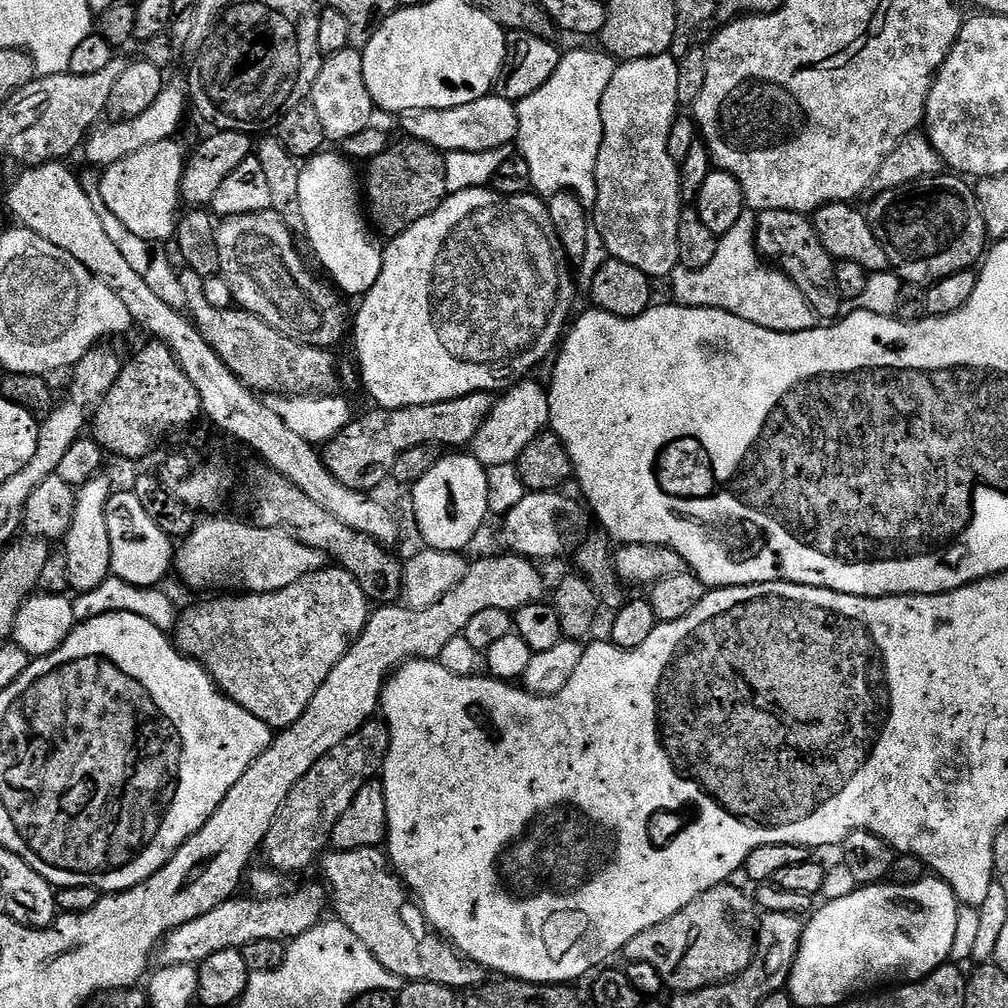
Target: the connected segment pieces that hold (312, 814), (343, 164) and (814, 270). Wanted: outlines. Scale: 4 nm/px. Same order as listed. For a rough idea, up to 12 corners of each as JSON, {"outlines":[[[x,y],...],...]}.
{"outlines":[[[371,720],[286,794],[262,856],[304,872],[338,818],[381,775],[387,725]],[[353,161],[300,169],[304,232],[345,297],[382,274]],[[803,212],[759,213],[756,249],[824,322],[841,315],[836,265]]]}

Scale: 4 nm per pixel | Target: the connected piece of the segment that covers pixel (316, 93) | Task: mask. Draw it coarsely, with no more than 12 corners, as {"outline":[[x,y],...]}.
{"outline":[[363,51],[324,56],[310,102],[325,141],[373,127]]}

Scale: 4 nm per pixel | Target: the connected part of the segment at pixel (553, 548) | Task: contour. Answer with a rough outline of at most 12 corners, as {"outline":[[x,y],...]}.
{"outline":[[559,491],[528,492],[503,517],[509,553],[563,554],[585,509]]}

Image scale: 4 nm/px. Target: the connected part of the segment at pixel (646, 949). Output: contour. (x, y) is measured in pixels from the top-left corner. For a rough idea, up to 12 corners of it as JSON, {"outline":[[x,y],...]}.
{"outline":[[735,883],[698,894],[634,934],[676,994],[742,975],[758,949],[758,905]]}

